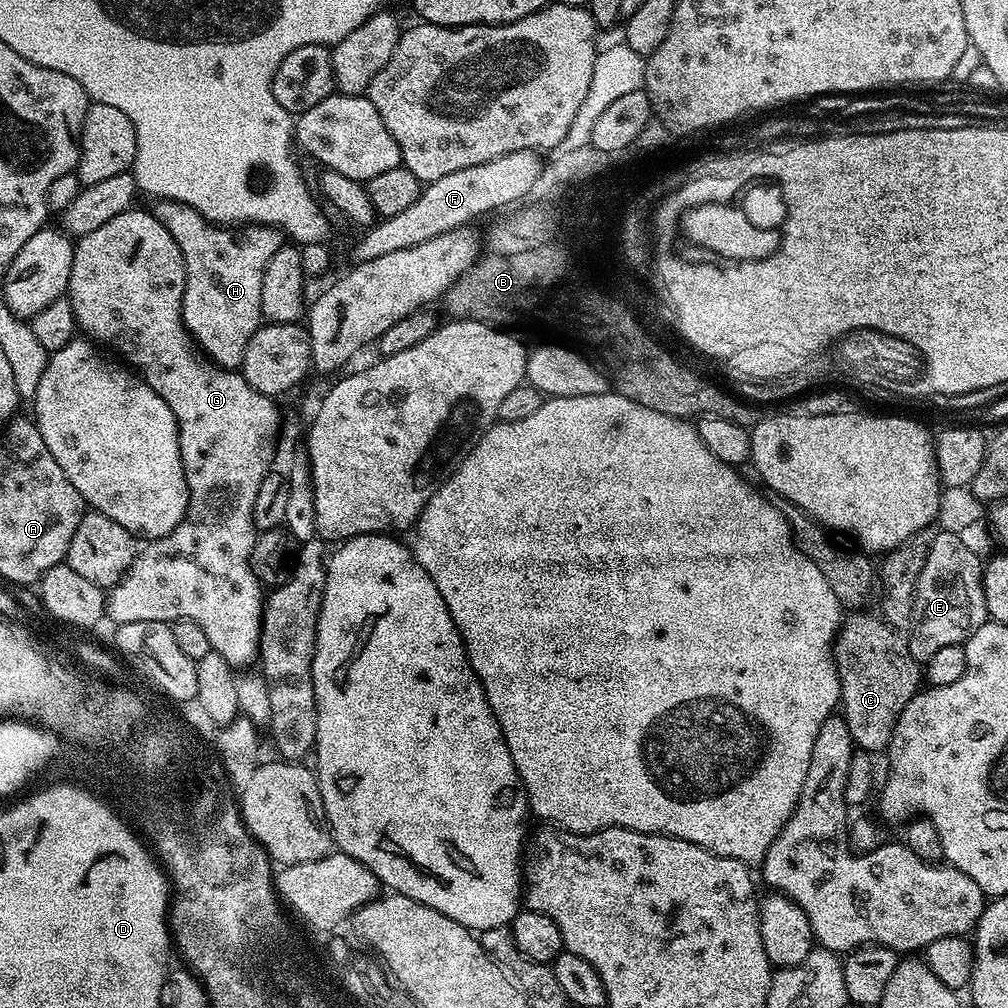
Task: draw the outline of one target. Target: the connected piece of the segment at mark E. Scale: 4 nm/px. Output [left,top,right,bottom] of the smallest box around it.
[908,531,989,662]

